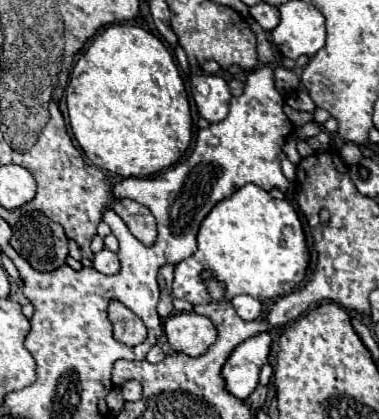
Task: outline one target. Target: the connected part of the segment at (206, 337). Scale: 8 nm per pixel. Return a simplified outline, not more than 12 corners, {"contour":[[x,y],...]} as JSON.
{"contour":[[176,312],[164,322],[176,352],[202,356],[218,338],[200,314]]}

